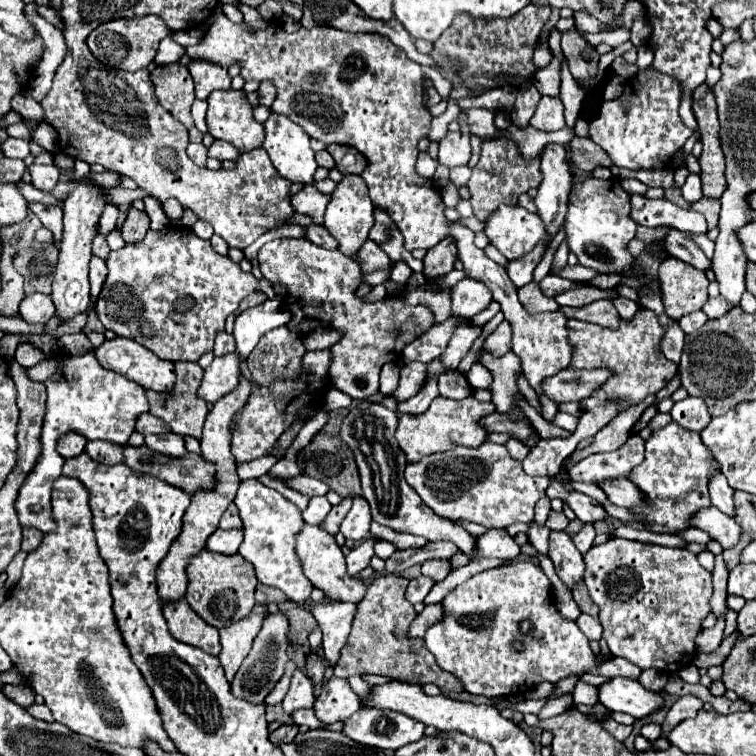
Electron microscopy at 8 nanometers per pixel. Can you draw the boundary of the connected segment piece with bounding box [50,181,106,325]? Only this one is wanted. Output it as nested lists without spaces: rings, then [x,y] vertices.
[[[80,181],[80,185],[68,195],[64,201],[64,235],[60,241],[60,259],[54,271],[52,281],[52,301],[56,305],[56,317],[60,325],[70,321],[72,317],[86,313],[90,307],[90,283],[88,283],[88,263],[92,257],[92,239],[96,235],[96,225],[106,205],[102,189],[90,185],[88,181]]]

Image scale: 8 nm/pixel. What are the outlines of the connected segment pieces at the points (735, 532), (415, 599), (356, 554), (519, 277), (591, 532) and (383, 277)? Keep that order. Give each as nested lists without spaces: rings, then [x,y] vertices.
[[[716,507],[698,509],[692,515],[692,527],[698,527],[698,529],[706,531],[724,549],[736,545],[738,537],[740,537],[738,523],[732,517],[728,517],[726,513],[720,513],[720,509],[716,509]]]
[[[424,575],[418,577],[418,579],[412,579],[410,585],[408,585],[408,589],[406,589],[406,599],[408,599],[412,605],[422,603],[424,597],[430,593],[432,585],[434,585],[434,581],[432,581],[430,577],[424,577]]]
[[[374,537],[362,541],[360,545],[356,545],[348,555],[346,555],[346,565],[348,565],[348,575],[356,577],[364,567],[368,567],[370,557],[374,555]]]
[[[536,245],[536,249],[532,249],[530,253],[526,253],[524,257],[520,257],[516,261],[510,261],[508,275],[510,275],[510,279],[512,279],[512,283],[516,287],[522,287],[522,285],[526,285],[526,283],[532,281],[532,273],[534,273],[536,265],[540,263],[544,251],[546,251],[544,245]]]
[[[592,523],[584,524],[582,530],[572,537],[576,548],[584,555],[590,547],[593,546],[593,541],[596,537],[594,525]]]
[[[392,262],[390,267],[386,270],[377,270],[372,273],[363,273],[362,282],[372,286],[383,284],[385,281],[389,279],[394,265],[395,263]]]

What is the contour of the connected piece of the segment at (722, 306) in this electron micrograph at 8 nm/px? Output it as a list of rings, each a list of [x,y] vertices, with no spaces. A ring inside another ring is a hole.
[[[716,297],[716,299],[708,299],[708,303],[702,307],[702,311],[710,317],[710,319],[718,319],[722,317],[726,311],[730,311],[732,305],[728,301],[724,301],[722,297]]]

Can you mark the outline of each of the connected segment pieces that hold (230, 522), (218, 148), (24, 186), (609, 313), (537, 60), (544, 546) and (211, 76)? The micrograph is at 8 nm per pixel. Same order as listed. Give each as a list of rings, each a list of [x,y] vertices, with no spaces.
[[[230,503],[228,509],[226,509],[226,513],[224,513],[222,519],[220,519],[220,527],[222,527],[222,529],[232,529],[232,527],[240,527],[240,525],[242,525],[242,521],[240,521],[238,509],[236,509],[234,503]]]
[[[214,141],[210,147],[208,147],[208,157],[214,157],[214,159],[220,159],[220,161],[224,161],[224,159],[236,159],[240,155],[240,151],[234,147],[234,145],[230,145],[228,141]]]
[[[18,181],[18,183],[16,183],[16,187],[20,187],[20,191],[22,191],[22,195],[26,197],[26,201],[40,201],[40,203],[46,203],[46,205],[56,205],[56,203],[58,203],[52,195],[46,195],[46,193],[36,191],[30,183]]]
[[[610,299],[594,301],[584,307],[560,307],[558,311],[564,313],[566,317],[574,317],[574,319],[588,321],[588,323],[598,323],[602,327],[612,327],[612,329],[616,329],[616,325],[620,321],[618,311]]]
[[[550,31],[543,32],[538,40],[538,49],[533,55],[533,62],[537,68],[547,66],[552,60],[552,54],[549,49],[548,39]]]
[[[530,523],[530,531],[528,531],[528,539],[530,543],[536,547],[538,553],[546,555],[548,553],[548,535],[550,535],[550,529],[546,525],[536,525],[536,523]]]
[[[190,61],[188,71],[196,83],[196,99],[206,99],[216,89],[230,89],[228,71],[210,61]]]

